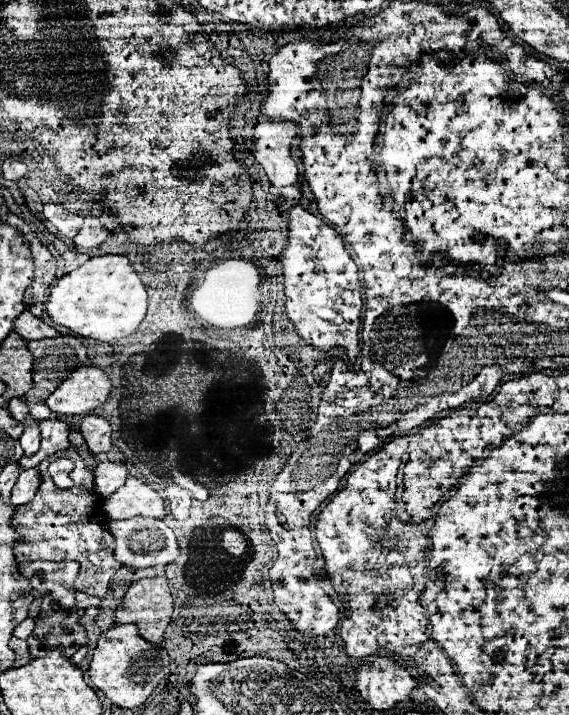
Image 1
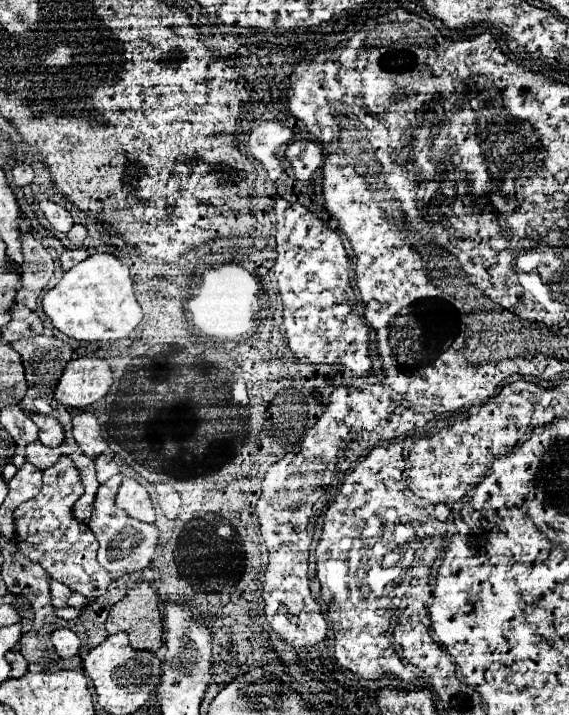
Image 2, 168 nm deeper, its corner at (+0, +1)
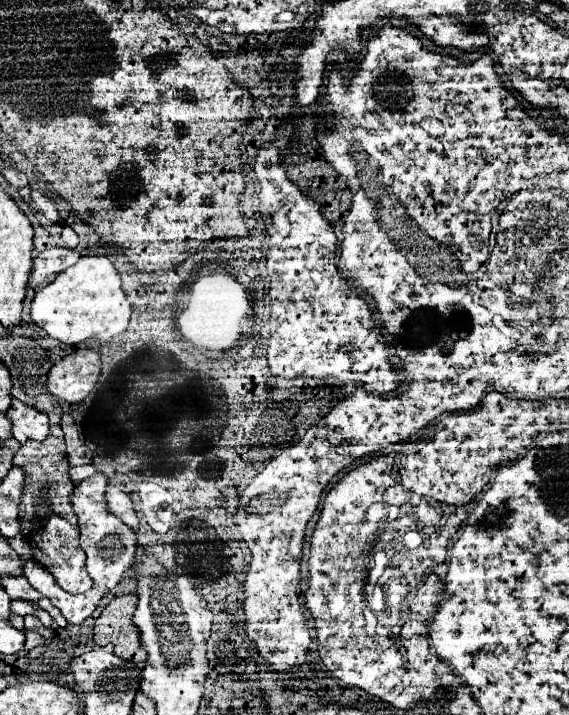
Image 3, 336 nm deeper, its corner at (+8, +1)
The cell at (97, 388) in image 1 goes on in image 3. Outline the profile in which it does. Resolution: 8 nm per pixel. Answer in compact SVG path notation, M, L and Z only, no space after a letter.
M78 349L58 363L48 373L48 391L60 401L80 403L100 377L100 355L94 349Z

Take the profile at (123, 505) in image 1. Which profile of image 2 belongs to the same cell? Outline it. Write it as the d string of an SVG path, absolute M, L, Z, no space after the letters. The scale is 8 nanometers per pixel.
M124 477L120 491L116 495L116 505L138 521L154 523L154 519L156 519L156 509L152 505L150 493L136 479Z

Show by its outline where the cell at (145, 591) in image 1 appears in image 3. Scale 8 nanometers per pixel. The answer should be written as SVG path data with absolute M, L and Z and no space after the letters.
M136 595L114 597L94 623L94 643L100 647L114 645L114 653L120 659L144 663L146 651L140 649L140 635L136 633L136 627L132 623L136 603Z

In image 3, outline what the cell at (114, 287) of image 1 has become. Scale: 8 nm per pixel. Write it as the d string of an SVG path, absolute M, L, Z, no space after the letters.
M82 257L76 265L58 273L52 283L32 299L30 317L52 339L68 345L82 343L90 337L112 339L128 329L132 307L122 291L120 275L108 257Z

